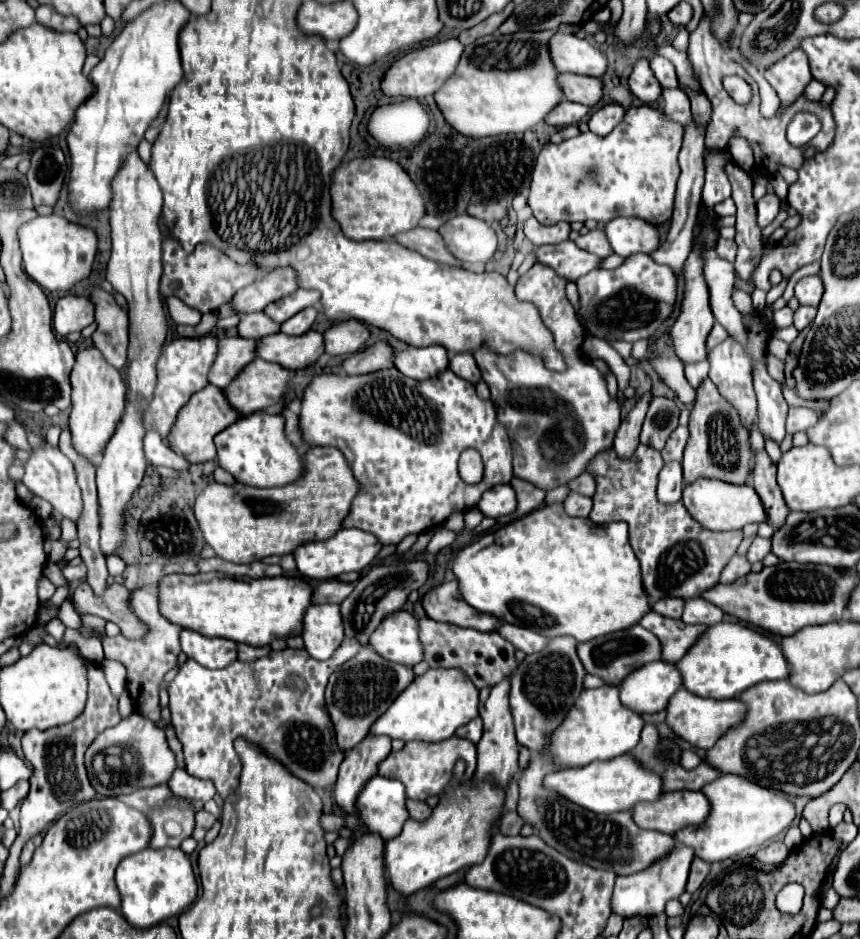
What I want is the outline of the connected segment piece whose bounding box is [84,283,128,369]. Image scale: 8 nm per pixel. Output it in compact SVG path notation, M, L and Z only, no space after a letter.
M84 283L84 287L96 307L98 329L92 335L94 347L112 367L122 369L128 357L128 315L116 305L114 297L98 285Z

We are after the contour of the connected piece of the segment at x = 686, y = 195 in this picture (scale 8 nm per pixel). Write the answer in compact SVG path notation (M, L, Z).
M690 123L686 127L688 131L684 133L684 143L682 143L682 151L680 151L680 176L678 179L678 191L676 191L676 207L674 207L674 215L672 215L672 223L670 223L670 233L668 239L664 241L664 245L660 249L656 249L652 253L652 259L656 263L668 265L674 269L674 273L678 273L684 265L684 261L688 259L690 251L692 251L692 227L696 221L696 213L700 207L700 191L704 185L704 161L702 161L702 153L704 153L704 131L698 127L698 123Z

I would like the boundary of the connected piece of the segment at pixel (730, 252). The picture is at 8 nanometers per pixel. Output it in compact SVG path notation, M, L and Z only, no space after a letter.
M720 237L718 243L716 243L716 251L718 251L720 257L724 257L728 261L734 261L734 257L736 257L736 241Z

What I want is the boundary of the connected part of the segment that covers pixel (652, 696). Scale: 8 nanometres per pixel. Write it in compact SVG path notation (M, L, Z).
M654 661L638 667L620 685L620 699L638 713L658 713L668 707L668 699L682 687L682 673L676 663Z

